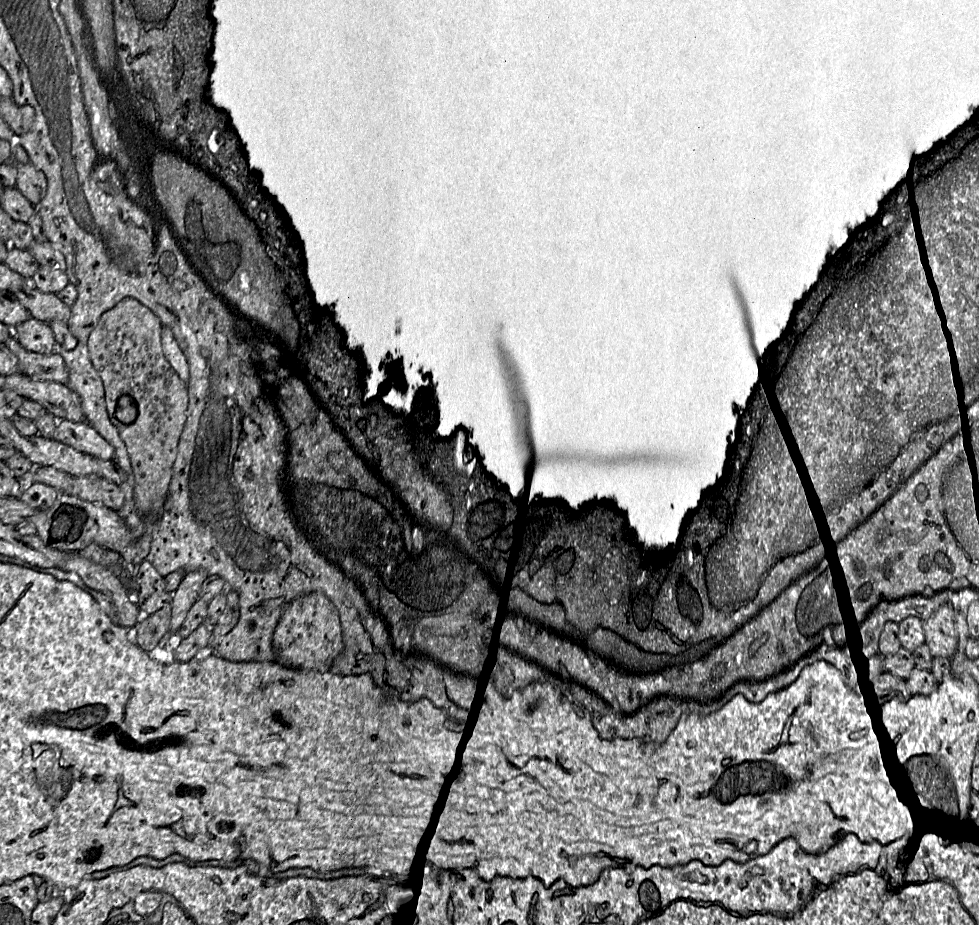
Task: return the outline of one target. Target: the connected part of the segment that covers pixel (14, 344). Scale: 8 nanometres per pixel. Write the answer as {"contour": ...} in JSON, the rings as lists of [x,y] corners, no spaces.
{"contour":[[[13,334],[5,345],[17,357],[19,372],[37,380],[55,381],[66,384],[68,370],[58,351],[39,354],[23,348]]]}

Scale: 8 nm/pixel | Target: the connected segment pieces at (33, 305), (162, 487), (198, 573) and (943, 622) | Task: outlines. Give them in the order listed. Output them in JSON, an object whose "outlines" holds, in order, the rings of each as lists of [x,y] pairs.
{"outlines":[[[[30,283],[15,293],[16,298],[28,310],[31,317],[50,323],[52,321],[67,322],[71,309],[63,303],[56,294],[45,293],[36,289]]],[[[126,297],[101,315],[87,342],[91,363],[103,382],[108,416],[128,451],[136,509],[146,522],[151,518],[156,521],[163,509],[189,403],[187,383],[179,378],[163,354],[161,329],[161,321],[149,308]]],[[[195,570],[186,573],[172,596],[172,617],[169,631],[157,645],[163,648],[172,645],[187,613],[197,601],[202,585],[208,576],[209,574],[205,570]]],[[[941,605],[930,618],[922,622],[925,644],[932,656],[951,659],[958,647],[952,606]]]]}

